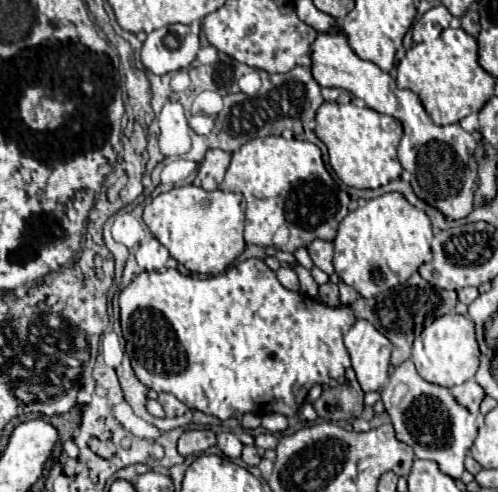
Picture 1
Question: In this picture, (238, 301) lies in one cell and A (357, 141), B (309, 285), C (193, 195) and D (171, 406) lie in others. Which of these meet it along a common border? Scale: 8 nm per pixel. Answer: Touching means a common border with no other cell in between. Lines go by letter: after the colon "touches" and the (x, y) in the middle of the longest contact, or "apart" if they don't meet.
A: apart
B: touches (308, 295)
C: touches (213, 275)
D: touches (176, 397)

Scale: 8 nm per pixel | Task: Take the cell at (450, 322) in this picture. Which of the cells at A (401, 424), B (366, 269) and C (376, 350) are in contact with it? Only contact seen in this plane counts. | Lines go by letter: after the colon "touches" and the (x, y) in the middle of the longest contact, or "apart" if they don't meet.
A: touches (433, 382)
B: apart
C: apart

